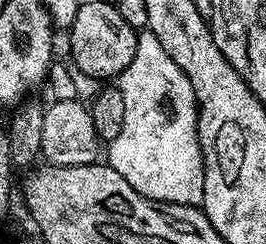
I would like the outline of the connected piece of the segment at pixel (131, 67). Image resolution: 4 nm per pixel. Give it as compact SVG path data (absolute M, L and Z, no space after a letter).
M149 29L138 32L137 53L133 61L129 61L127 68L117 77L117 86L125 99L125 123L111 142L108 142L105 151L111 154L109 166L137 193L141 193L146 199L154 199L157 203L176 203L177 205L189 205L199 207L203 202L203 154L199 144L199 105L195 102L195 90L182 69L173 61L173 57L157 41L157 37Z

